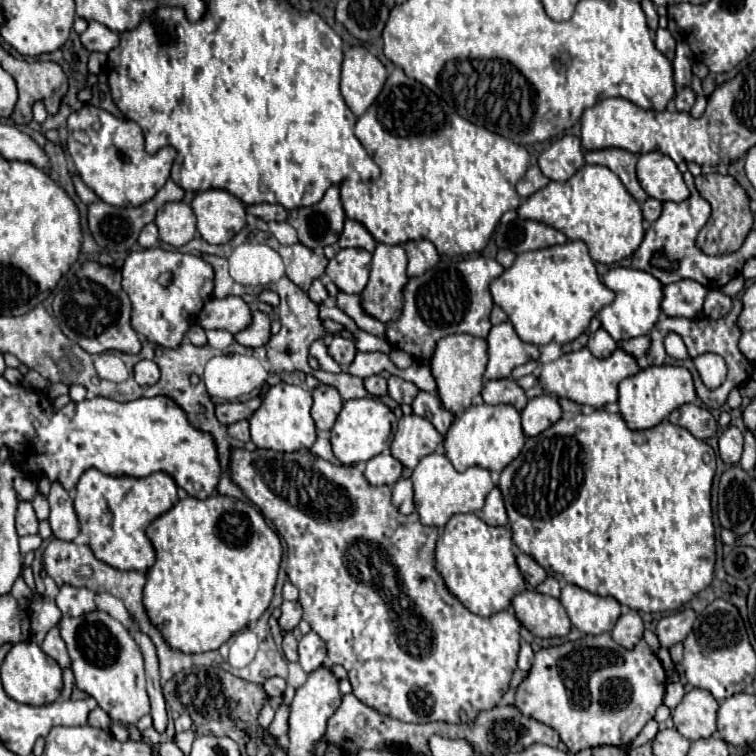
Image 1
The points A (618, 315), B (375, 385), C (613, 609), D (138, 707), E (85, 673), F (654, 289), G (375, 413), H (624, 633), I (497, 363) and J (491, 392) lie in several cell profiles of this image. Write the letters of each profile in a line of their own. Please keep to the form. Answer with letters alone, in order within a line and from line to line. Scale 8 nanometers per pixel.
A F
B
C
D E
G
H
I
J

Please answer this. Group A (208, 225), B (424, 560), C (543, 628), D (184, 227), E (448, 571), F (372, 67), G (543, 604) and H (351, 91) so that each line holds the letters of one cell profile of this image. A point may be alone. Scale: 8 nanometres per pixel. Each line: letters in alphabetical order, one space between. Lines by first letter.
A
B
C G
D
E
F H

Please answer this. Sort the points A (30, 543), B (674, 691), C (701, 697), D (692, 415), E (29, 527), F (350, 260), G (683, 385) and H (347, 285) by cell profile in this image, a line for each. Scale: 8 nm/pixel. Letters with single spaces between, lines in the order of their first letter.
A
B
C
D
E
F H
G

